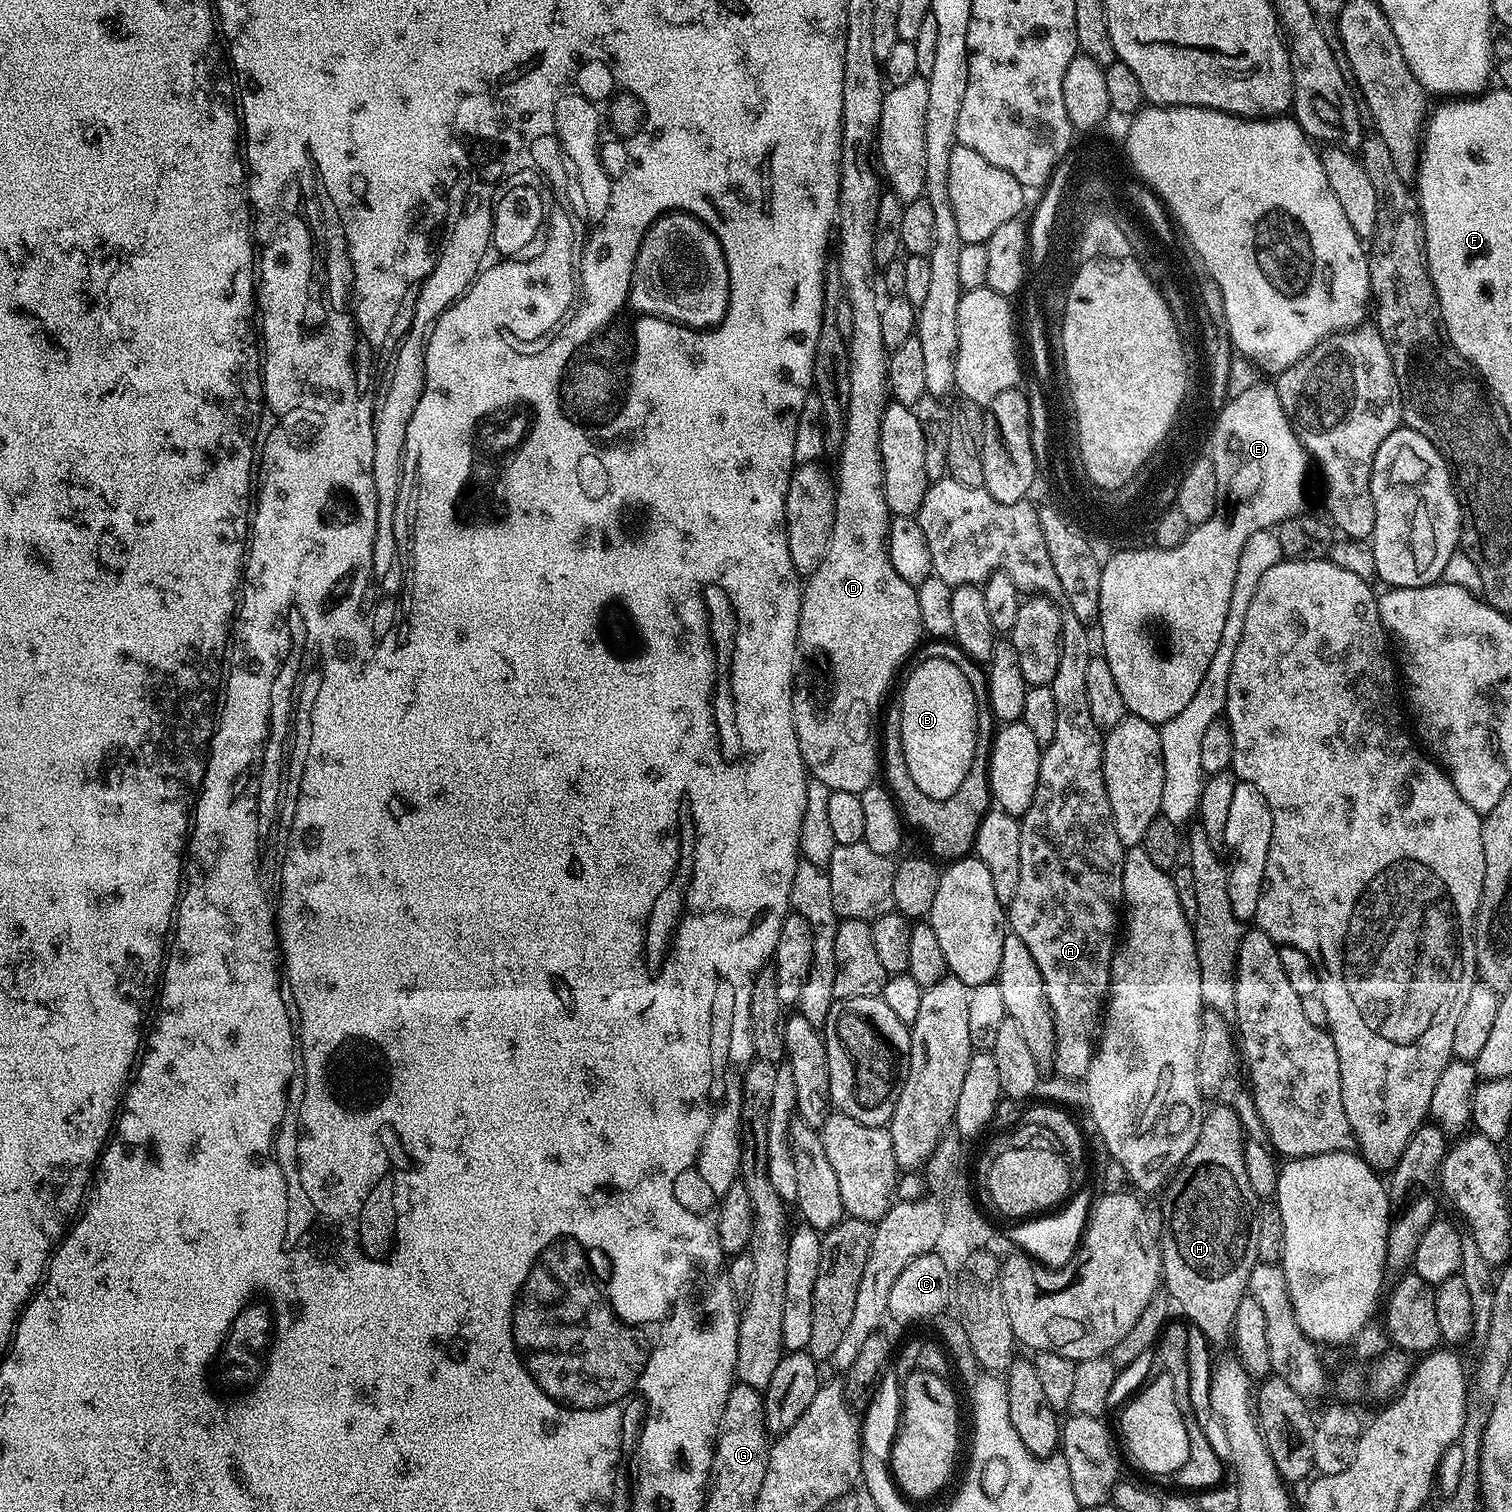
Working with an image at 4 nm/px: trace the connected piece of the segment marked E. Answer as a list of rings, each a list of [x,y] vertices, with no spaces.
[[[1261,382],[1250,386],[1242,394],[1231,397],[1218,413],[1218,419],[1210,432],[1210,445],[1212,453],[1210,459],[1212,465],[1216,467],[1216,477],[1221,489],[1228,492],[1228,513],[1211,516],[1204,524],[1197,524],[1189,531],[1188,537],[1178,546],[1173,548],[1149,548],[1133,547],[1131,550],[1120,551],[1108,561],[1110,566],[1102,568],[1102,598],[1100,599],[1100,618],[1098,629],[1100,636],[1104,639],[1102,655],[1106,662],[1110,662],[1110,670],[1114,673],[1114,682],[1122,694],[1122,702],[1125,709],[1131,715],[1142,718],[1146,722],[1157,726],[1166,723],[1174,714],[1187,706],[1190,698],[1194,698],[1195,691],[1198,690],[1198,682],[1202,682],[1202,674],[1206,674],[1206,666],[1210,664],[1210,658],[1214,656],[1214,650],[1218,648],[1218,642],[1222,636],[1222,626],[1226,624],[1226,610],[1230,608],[1230,590],[1234,590],[1234,574],[1238,574],[1238,554],[1242,554],[1242,546],[1246,546],[1246,538],[1250,534],[1275,529],[1282,521],[1288,520],[1292,516],[1301,515],[1304,504],[1304,479],[1308,476],[1308,462],[1310,456],[1305,451],[1304,445],[1300,442],[1300,437],[1296,435],[1295,427],[1288,415],[1284,412],[1282,402],[1278,398],[1275,387],[1271,383]]]

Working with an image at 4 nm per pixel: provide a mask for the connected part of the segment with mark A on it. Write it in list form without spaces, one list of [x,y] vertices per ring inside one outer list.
[[[1067,606],[1061,607],[1059,614],[1060,657],[1050,685],[1054,690],[1058,722],[1054,742],[1043,745],[1040,753],[1038,786],[1032,805],[1020,820],[1022,867],[1014,902],[1006,906],[1006,924],[1011,935],[1022,938],[1026,950],[1030,950],[1030,958],[1034,958],[1038,966],[1038,974],[1042,974],[1056,1027],[1054,1068],[1066,1079],[1080,1082],[1088,1075],[1112,978],[1112,953],[1118,947],[1118,929],[1122,924],[1122,866],[1126,849],[1118,838],[1118,830],[1114,830],[1110,798],[1106,794],[1105,733],[1090,715],[1090,701],[1086,698],[1086,666],[1090,666],[1094,655],[1089,629],[1074,618],[1074,610]]]

